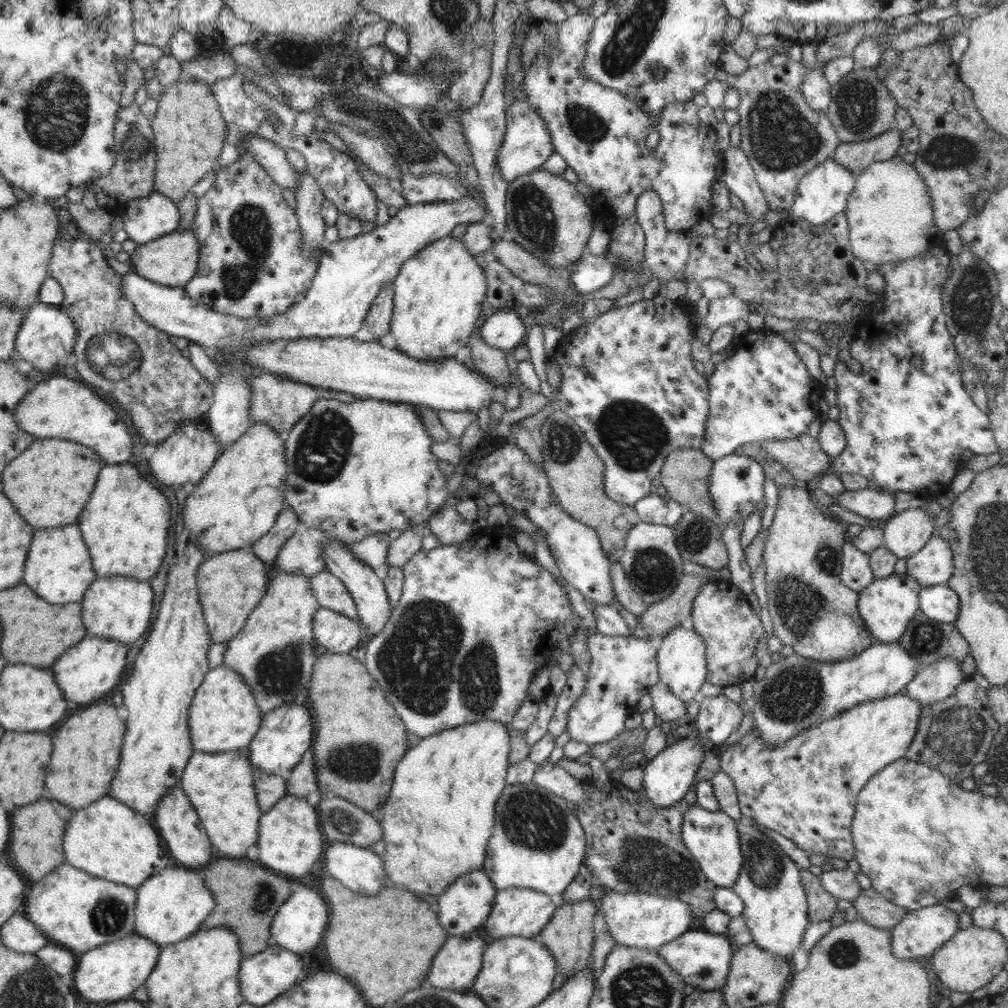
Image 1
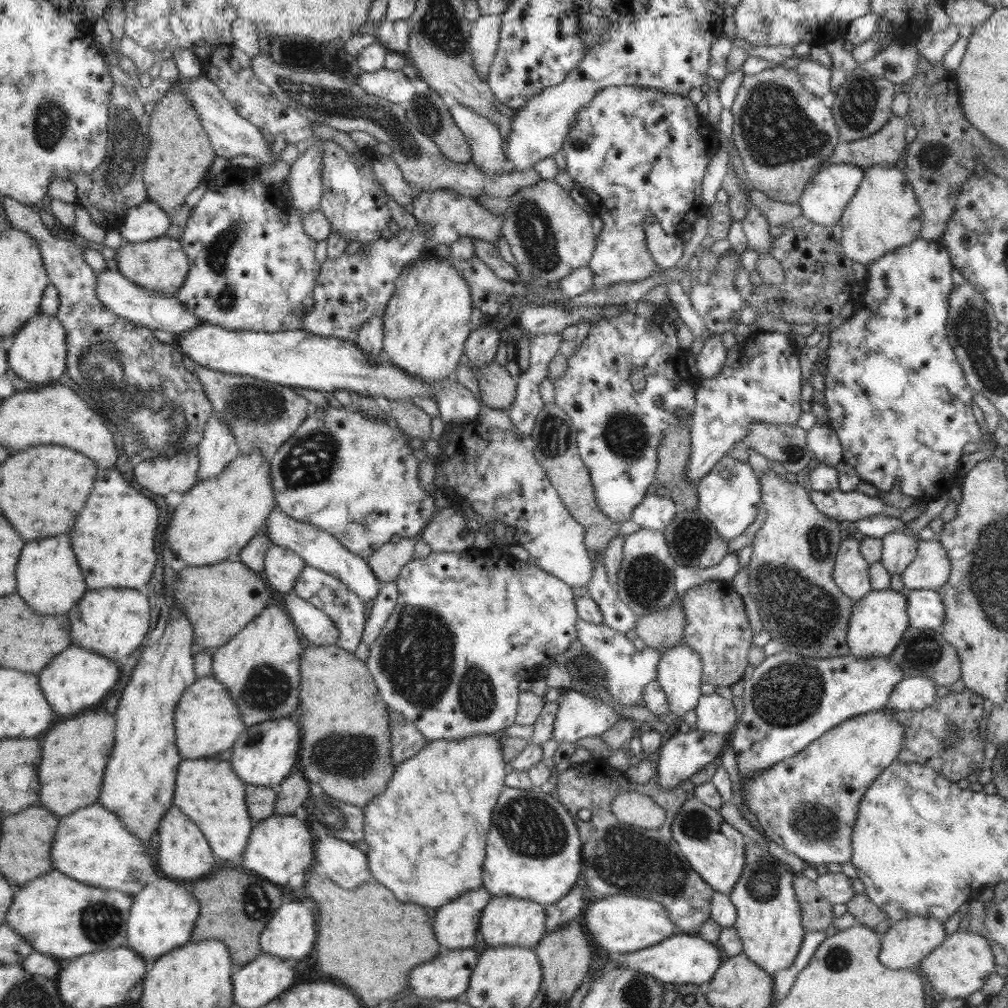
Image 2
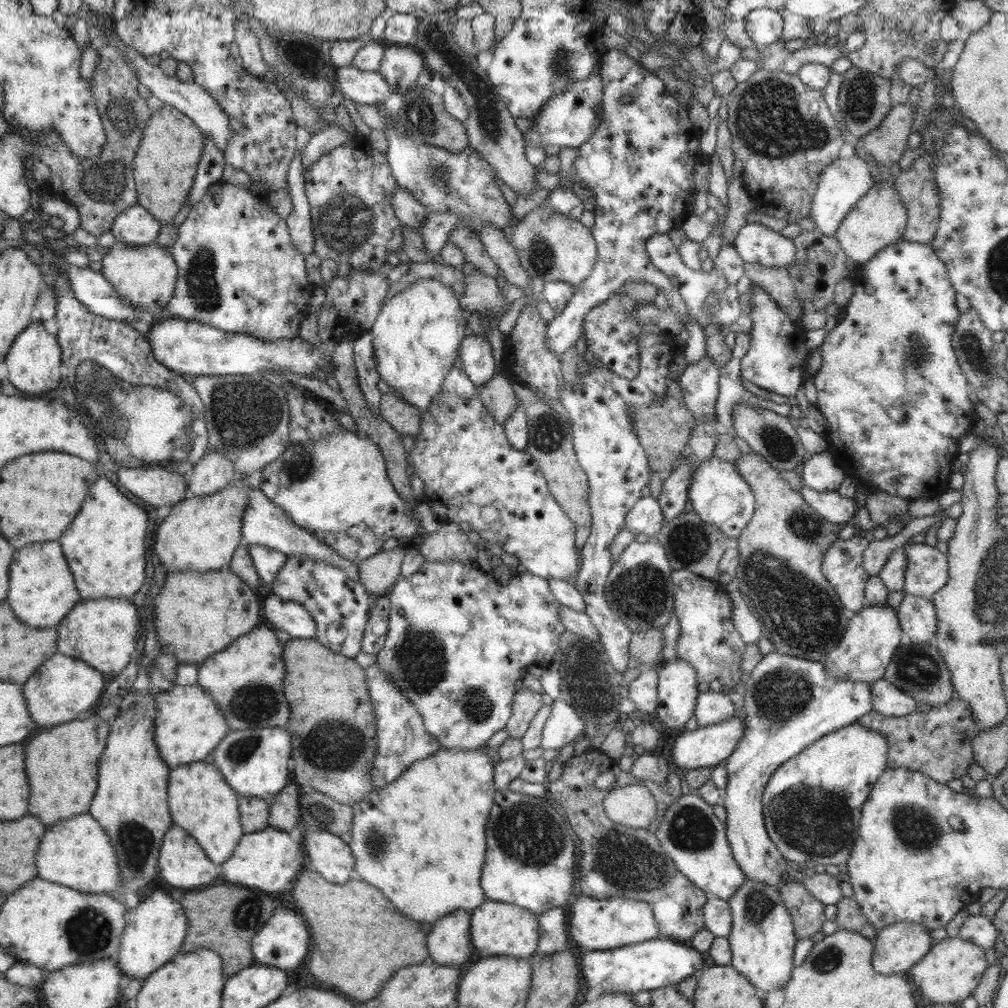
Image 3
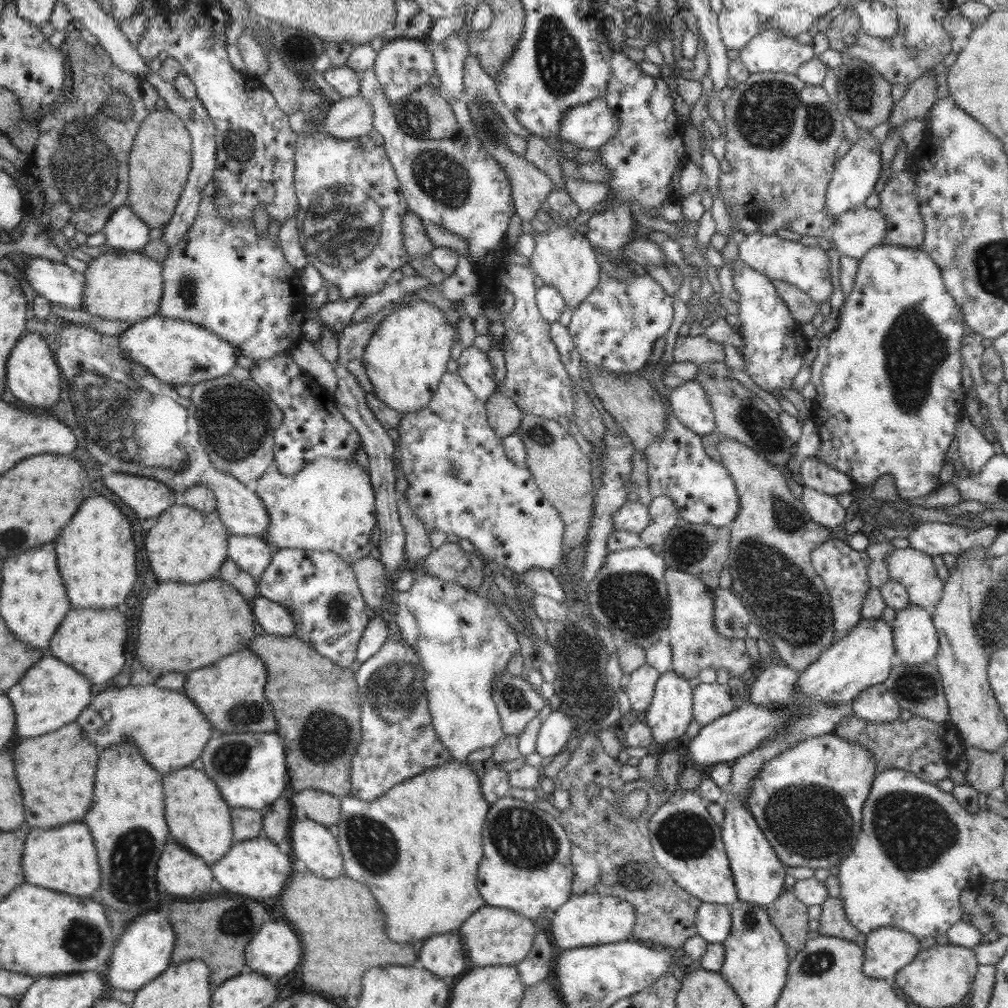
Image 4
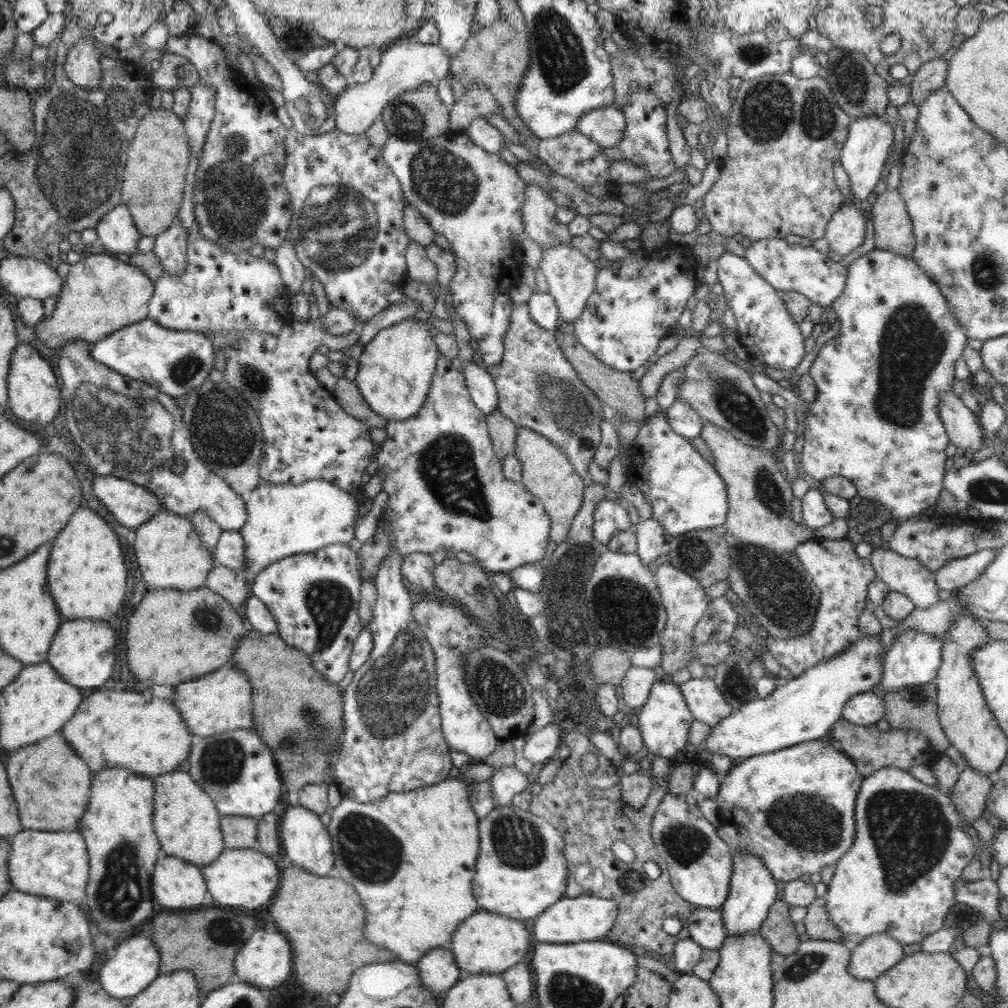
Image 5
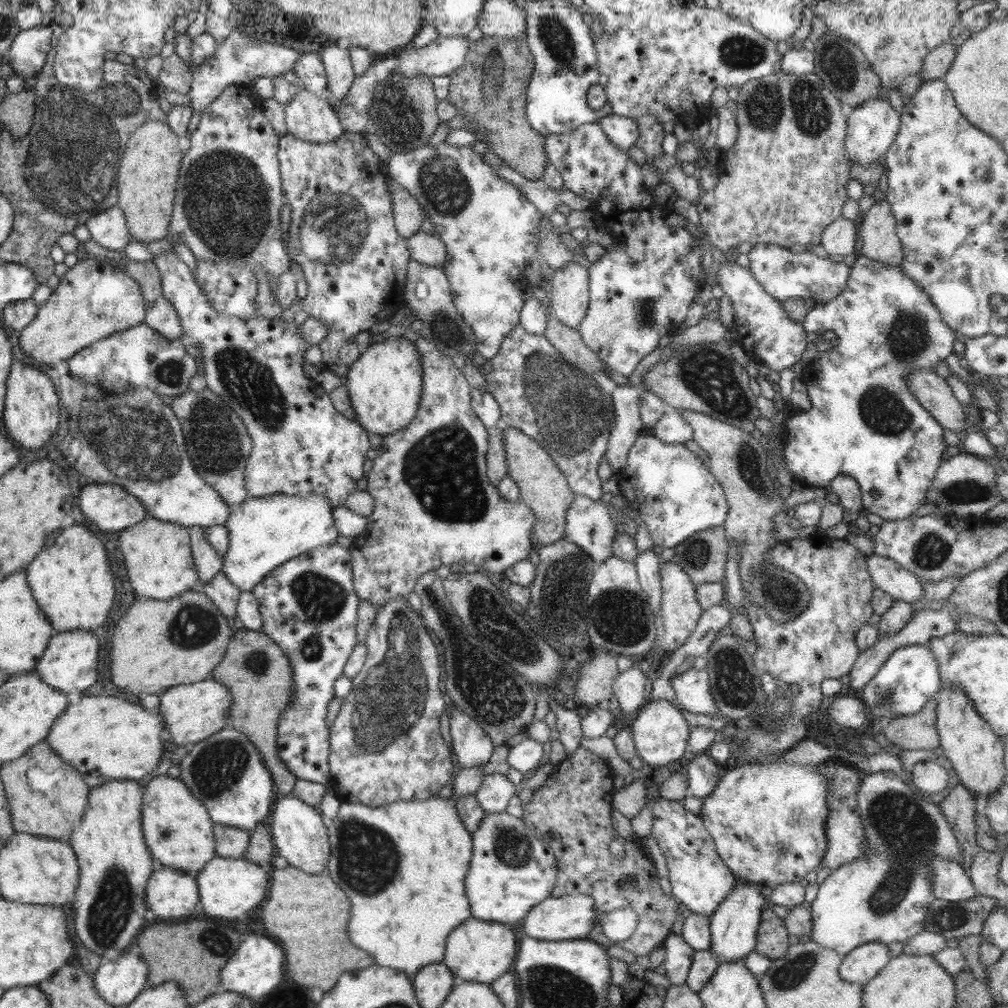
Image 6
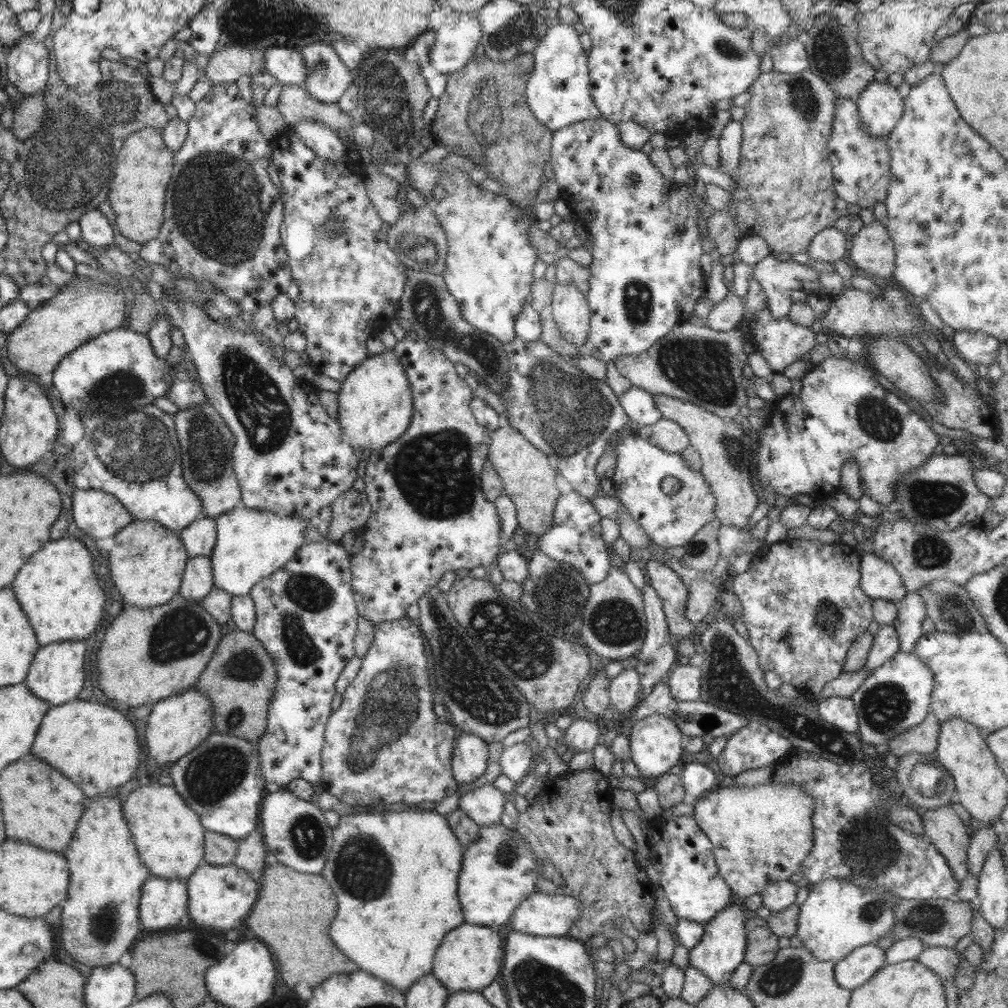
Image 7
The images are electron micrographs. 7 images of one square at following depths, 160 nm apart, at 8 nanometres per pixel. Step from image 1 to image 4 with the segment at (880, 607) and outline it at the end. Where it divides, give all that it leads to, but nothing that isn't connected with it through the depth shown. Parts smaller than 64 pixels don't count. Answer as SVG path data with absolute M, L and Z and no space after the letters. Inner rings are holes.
M864 619L856 627L852 628L846 636L838 638L826 650L823 650L818 658L809 664L800 674L797 680L795 692L799 698L807 696L807 700L819 700L819 702L843 702L849 704L866 688L882 684L895 669L896 654L892 628L882 619Z

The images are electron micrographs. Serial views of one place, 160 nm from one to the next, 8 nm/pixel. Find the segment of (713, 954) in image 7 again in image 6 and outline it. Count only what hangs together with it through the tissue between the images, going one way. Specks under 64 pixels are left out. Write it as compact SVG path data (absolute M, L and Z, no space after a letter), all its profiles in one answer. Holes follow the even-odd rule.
M737 879L730 894L718 905L718 908L709 916L711 932L710 950L720 963L734 963L745 959L755 949L757 928L760 924L760 915L769 901L762 895L762 886Z

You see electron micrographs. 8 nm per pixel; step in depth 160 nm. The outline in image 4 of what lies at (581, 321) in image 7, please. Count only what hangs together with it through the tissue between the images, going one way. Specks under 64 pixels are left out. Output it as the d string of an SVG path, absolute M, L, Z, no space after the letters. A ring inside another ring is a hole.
M563 227L539 232L528 228L536 244L529 257L532 268L544 285L556 289L566 306L574 309L598 286L602 273L590 241L575 228Z

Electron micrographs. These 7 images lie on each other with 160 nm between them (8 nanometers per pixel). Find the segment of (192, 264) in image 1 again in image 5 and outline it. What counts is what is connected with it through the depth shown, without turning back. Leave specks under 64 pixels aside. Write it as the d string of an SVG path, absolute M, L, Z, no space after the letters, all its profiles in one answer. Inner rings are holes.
M86 252L80 261L71 264L56 298L55 309L34 325L34 332L38 340L42 340L57 354L71 340L85 340L93 344L126 325L148 317L154 287L148 274L144 274L137 266L109 254Z

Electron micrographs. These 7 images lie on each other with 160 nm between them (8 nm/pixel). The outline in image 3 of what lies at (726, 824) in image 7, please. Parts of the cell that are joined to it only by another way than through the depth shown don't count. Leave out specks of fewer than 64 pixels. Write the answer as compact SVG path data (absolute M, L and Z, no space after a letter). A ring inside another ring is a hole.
M857 721L815 740L798 753L795 759L786 760L769 778L762 797L763 819L770 840L788 861L802 865L844 864L850 858L858 838L862 805L871 788L888 764L888 741L875 730Z

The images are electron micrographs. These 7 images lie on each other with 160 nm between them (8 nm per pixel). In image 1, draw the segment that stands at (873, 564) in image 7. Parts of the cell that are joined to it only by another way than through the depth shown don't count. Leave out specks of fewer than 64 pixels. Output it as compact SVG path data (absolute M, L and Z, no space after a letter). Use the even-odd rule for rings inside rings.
M933 536L926 542L922 550L916 552L907 559L907 574L914 576L924 587L946 585L947 580L952 576L954 554L946 540L940 536Z

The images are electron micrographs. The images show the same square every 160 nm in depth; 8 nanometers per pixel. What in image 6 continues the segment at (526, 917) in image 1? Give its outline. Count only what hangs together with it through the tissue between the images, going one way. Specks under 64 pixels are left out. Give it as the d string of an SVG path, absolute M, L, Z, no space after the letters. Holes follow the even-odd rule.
M470 917L459 924L447 938L444 965L450 969L457 981L468 980L491 984L512 969L516 960L516 936L510 926L490 920Z

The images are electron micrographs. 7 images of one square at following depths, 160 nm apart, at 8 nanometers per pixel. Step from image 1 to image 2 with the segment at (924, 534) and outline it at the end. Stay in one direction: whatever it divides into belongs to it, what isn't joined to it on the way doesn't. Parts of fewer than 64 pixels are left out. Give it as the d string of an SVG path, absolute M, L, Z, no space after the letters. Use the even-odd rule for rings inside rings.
M909 529L885 534L882 540L881 562L891 575L902 574L914 561L920 538Z

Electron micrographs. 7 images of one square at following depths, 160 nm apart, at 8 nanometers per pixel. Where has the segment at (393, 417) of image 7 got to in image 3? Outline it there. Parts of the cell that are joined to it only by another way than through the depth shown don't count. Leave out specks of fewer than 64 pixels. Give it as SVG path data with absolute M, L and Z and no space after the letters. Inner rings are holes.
M420 279L409 285L407 290L398 292L387 300L369 328L379 377L400 394L399 398L422 411L425 411L443 390L444 379L459 356L460 343L469 333L467 313L460 308L458 299L451 285L444 285L432 279Z

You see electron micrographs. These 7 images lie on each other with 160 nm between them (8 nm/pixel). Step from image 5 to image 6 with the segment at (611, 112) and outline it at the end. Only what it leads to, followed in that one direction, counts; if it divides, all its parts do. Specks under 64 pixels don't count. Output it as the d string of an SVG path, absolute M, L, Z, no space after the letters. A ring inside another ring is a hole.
M609 114L598 120L598 124L602 127L602 132L606 134L611 144L614 144L622 151L628 151L633 148L638 141L638 125L635 120Z

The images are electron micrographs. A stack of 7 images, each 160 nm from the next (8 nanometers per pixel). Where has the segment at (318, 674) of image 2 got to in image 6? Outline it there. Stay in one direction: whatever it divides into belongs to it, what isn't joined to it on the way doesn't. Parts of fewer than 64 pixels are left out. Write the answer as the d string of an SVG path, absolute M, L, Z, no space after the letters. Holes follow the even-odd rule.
M246 628L236 629L211 678L225 684L232 695L230 728L243 732L263 756L277 793L292 794L298 780L278 756L277 726L281 712L293 699L293 670L287 654L267 635Z

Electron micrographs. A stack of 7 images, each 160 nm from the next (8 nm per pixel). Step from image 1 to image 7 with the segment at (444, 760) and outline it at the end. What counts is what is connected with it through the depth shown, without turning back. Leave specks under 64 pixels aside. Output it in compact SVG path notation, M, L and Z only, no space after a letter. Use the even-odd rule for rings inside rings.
M395 807L394 810L376 814L363 810L360 814L354 813L340 816L339 823L332 829L332 832L333 845L321 872L322 876L326 878L326 882L334 890L336 900L338 900L338 914L336 914L334 922L330 924L330 938L340 948L340 952L344 952L354 964L358 964L360 970L364 970L380 980L386 980L386 983L394 986L398 991L406 993L416 983L416 980L422 979L422 976L426 976L432 971L436 956L435 952L438 946L440 946L444 935L449 930L465 922L457 893L458 875L462 868L461 862L465 849L460 844L458 838L456 838L454 832L452 832L450 826L448 826L447 817L442 816L438 809L432 811L425 809L405 811L401 807Z

